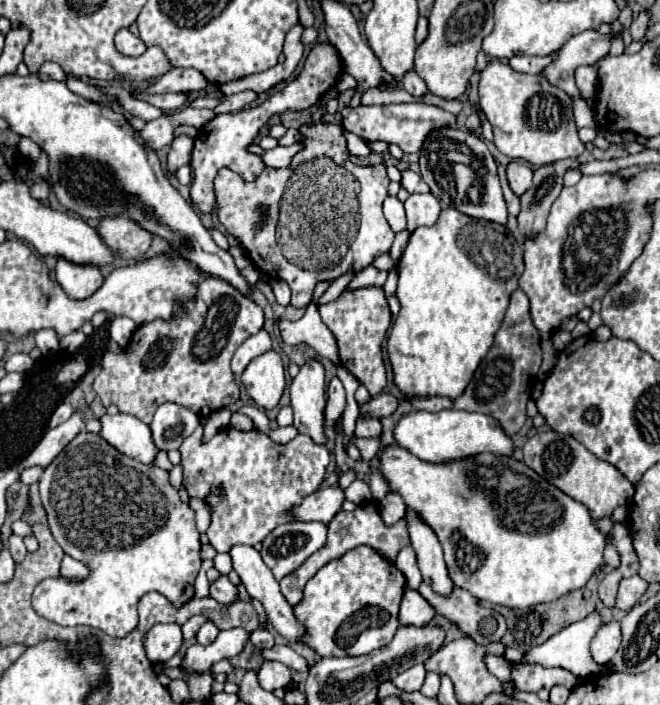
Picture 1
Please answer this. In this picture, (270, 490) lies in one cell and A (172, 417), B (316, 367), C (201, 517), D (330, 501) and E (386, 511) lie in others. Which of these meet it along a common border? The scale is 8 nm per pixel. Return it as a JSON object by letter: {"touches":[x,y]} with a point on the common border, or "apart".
{"A":{"touches":[188,435]},"B":{"touches":[311,438]},"C":{"touches":[207,509]},"D":{"touches":[300,503]},"E":"apart"}

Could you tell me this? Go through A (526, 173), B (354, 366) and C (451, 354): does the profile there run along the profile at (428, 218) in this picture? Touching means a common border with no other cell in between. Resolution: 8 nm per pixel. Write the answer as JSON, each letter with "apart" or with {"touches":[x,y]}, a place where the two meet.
{"A":"apart","B":"apart","C":{"touches":[426,225]}}

